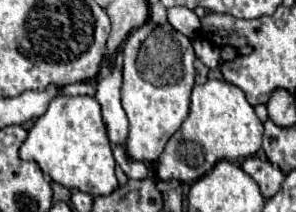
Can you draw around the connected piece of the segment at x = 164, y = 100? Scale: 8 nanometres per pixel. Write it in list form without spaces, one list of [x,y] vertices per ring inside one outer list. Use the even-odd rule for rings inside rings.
[[[147,21],[143,27],[133,31],[133,35],[129,35],[129,39],[123,45],[123,87],[121,87],[121,101],[129,119],[129,135],[125,143],[125,151],[129,159],[143,161],[143,163],[157,161],[169,137],[187,119],[189,103],[191,103],[189,95],[195,83],[193,63],[195,63],[195,53],[191,41],[179,31],[175,31],[169,23],[157,25],[153,21]]]

